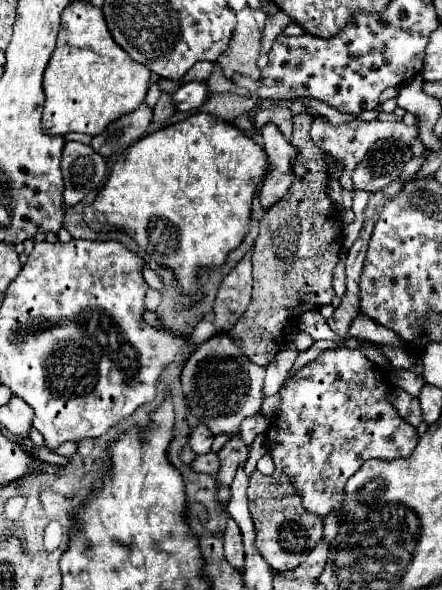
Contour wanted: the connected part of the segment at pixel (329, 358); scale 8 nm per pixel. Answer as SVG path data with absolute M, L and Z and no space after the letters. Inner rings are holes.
M348 347L324 351L284 383L282 411L266 433L268 447L276 469L292 479L310 513L318 517L326 517L330 511L340 513L346 479L366 459L400 459L414 451L416 427L400 419L388 403L388 387L382 369Z

